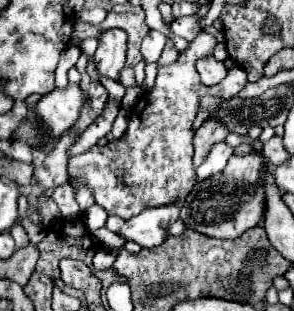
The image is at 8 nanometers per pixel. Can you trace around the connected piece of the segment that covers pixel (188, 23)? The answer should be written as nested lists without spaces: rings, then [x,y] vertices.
[[[186,16],[186,18],[176,18],[172,24],[170,24],[172,32],[182,36],[182,38],[196,38],[202,28],[200,28],[200,16]]]

